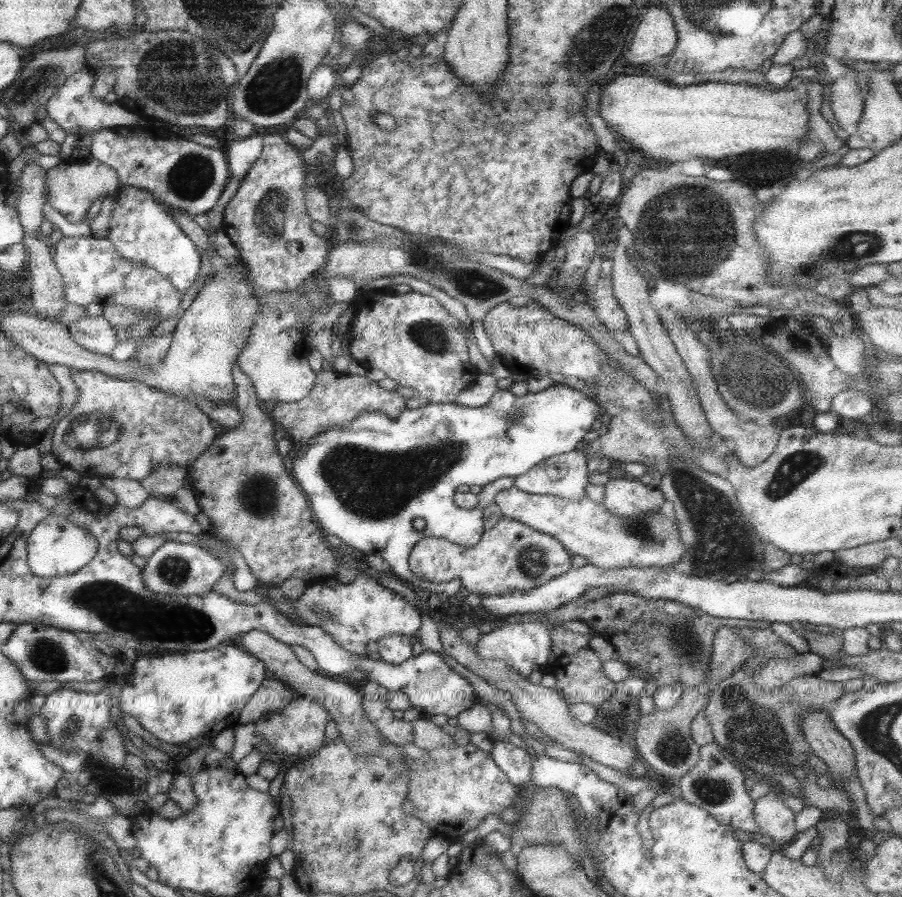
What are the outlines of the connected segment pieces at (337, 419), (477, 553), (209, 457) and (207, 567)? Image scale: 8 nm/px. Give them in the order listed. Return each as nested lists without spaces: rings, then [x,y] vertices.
[[[324,368],[315,374],[315,380],[313,386],[311,386],[311,390],[301,400],[297,400],[297,402],[276,402],[272,408],[270,411],[271,418],[281,424],[286,437],[289,440],[295,440],[297,442],[295,445],[308,442],[315,435],[324,433],[327,429],[347,425],[353,418],[356,418],[363,412],[379,412],[384,414],[384,417],[395,418],[403,410],[407,409],[405,398],[399,396],[395,391],[389,391],[379,387],[375,381],[370,381],[364,376],[338,374],[335,370]]]
[[[502,517],[493,527],[485,529],[479,541],[470,547],[462,547],[442,538],[421,538],[409,552],[408,568],[419,580],[438,583],[440,587],[446,582],[459,580],[460,585],[471,594],[499,596],[535,588],[567,572],[571,557],[554,538],[511,518]]]
[[[236,360],[231,365],[231,376],[234,396],[230,403],[241,414],[241,421],[237,426],[218,433],[211,446],[207,446],[203,454],[199,454],[187,467],[191,473],[191,490],[200,512],[209,518],[210,529],[215,532],[212,536],[237,549],[249,572],[268,587],[279,586],[286,578],[301,578],[308,583],[317,577],[334,576],[338,557],[313,523],[306,496],[285,470],[273,439],[273,424],[267,411],[260,410],[253,385],[241,372]]]
[[[164,541],[146,558],[141,569],[143,588],[153,594],[175,594],[179,596],[199,596],[211,591],[211,586],[225,574],[221,561],[207,549],[195,544],[178,541]]]

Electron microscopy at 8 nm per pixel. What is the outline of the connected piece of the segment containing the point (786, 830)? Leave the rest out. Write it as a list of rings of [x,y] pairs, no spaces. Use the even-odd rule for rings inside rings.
[[[771,792],[755,799],[752,815],[757,831],[776,842],[772,851],[782,852],[789,841],[795,840],[795,813],[785,806],[782,795],[777,796]]]

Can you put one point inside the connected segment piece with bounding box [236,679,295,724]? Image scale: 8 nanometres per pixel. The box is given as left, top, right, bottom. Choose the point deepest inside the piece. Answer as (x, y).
(271, 696)

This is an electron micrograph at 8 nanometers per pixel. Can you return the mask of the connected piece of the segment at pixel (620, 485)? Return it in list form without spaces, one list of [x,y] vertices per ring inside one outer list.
[[[615,478],[603,484],[602,505],[617,517],[635,518],[657,511],[663,501],[665,498],[657,487],[644,485],[635,478]]]

